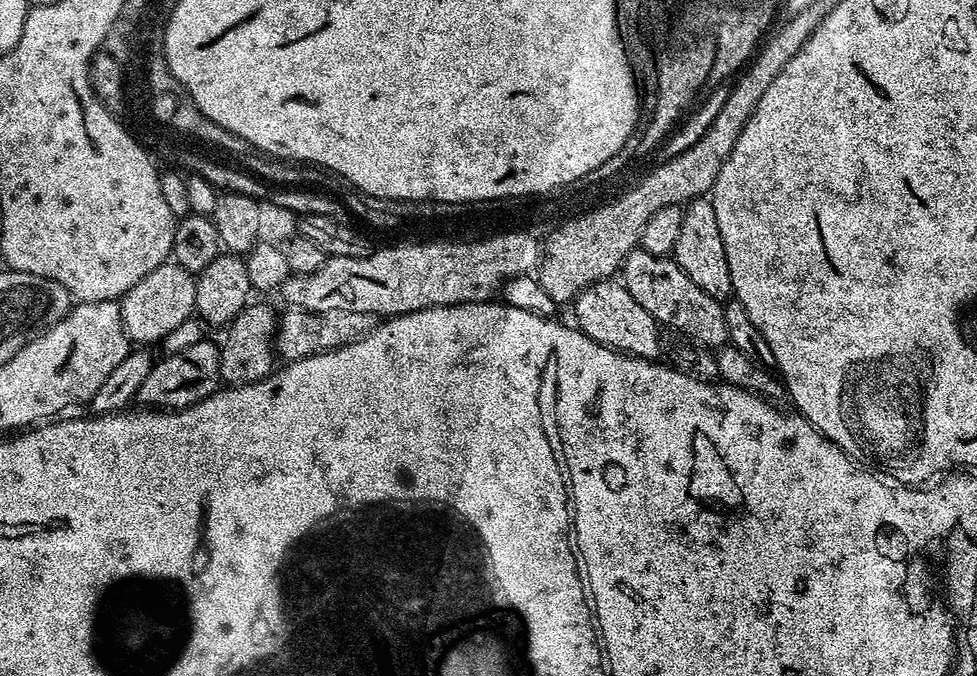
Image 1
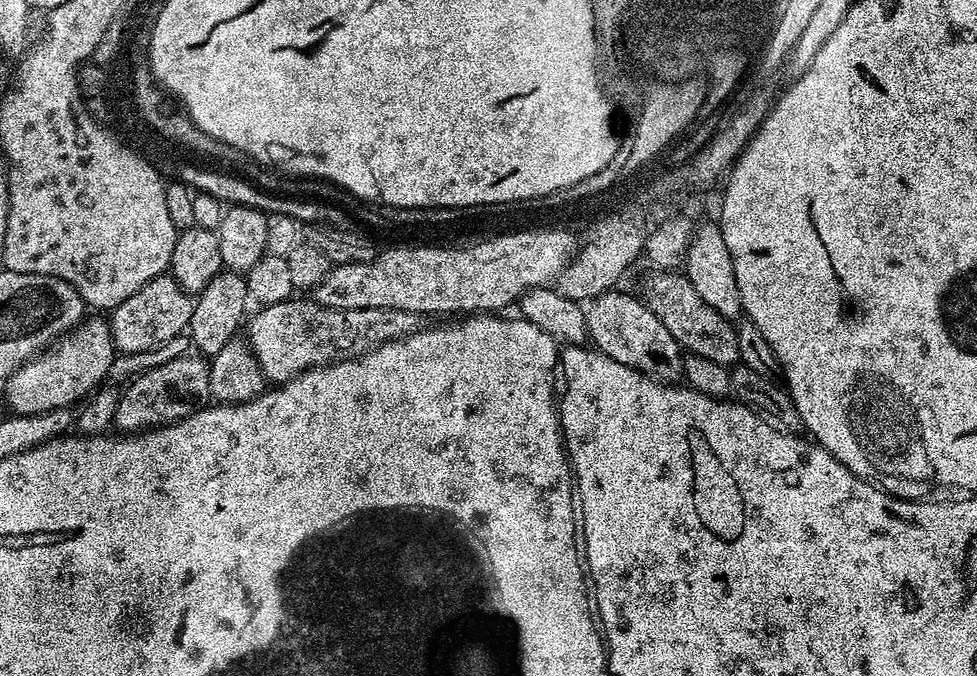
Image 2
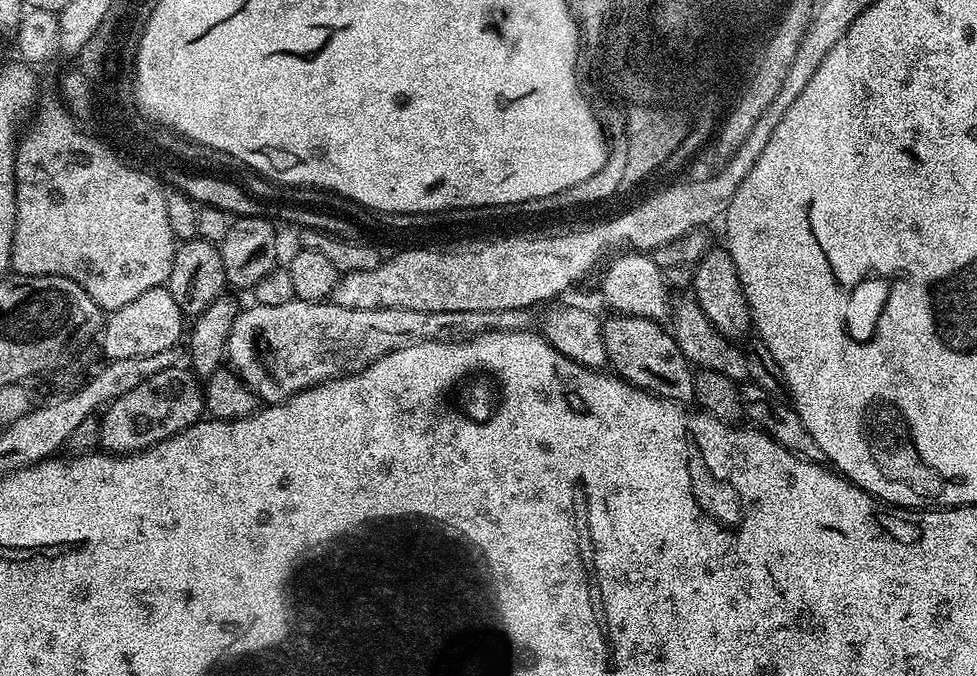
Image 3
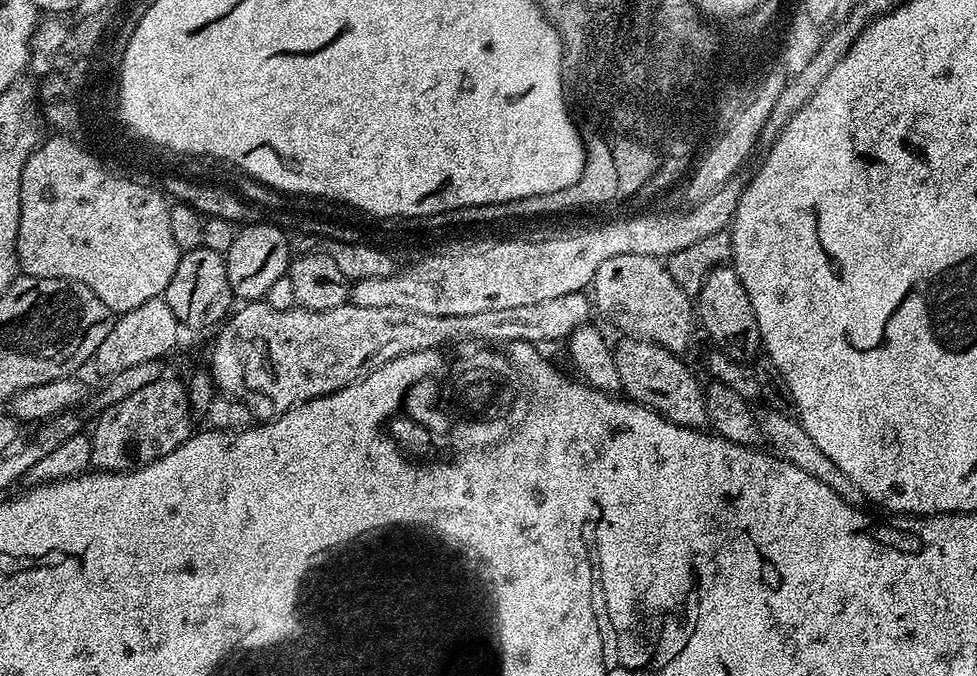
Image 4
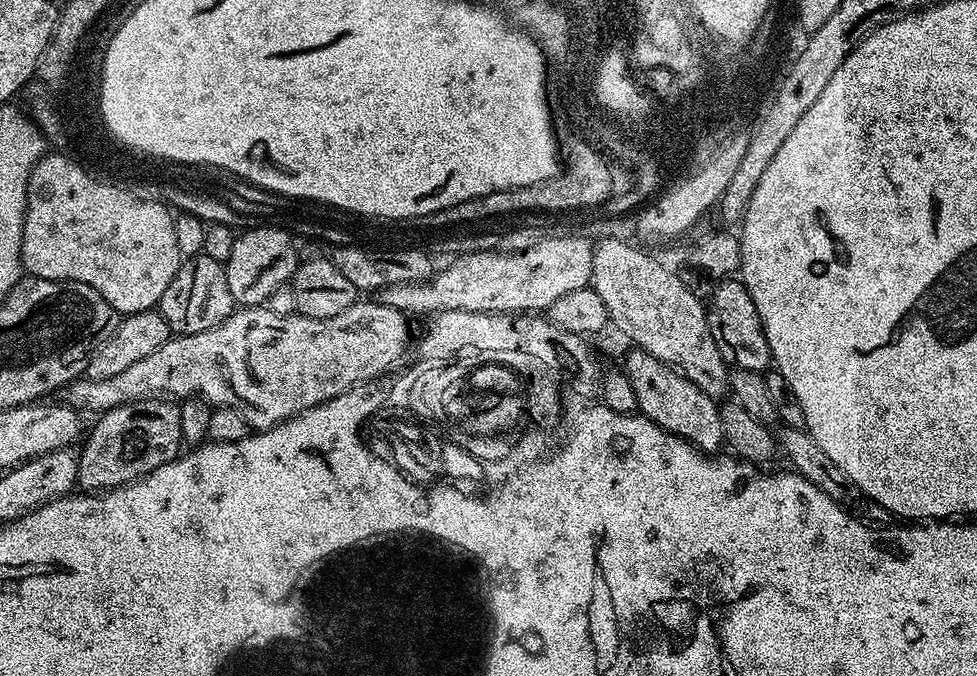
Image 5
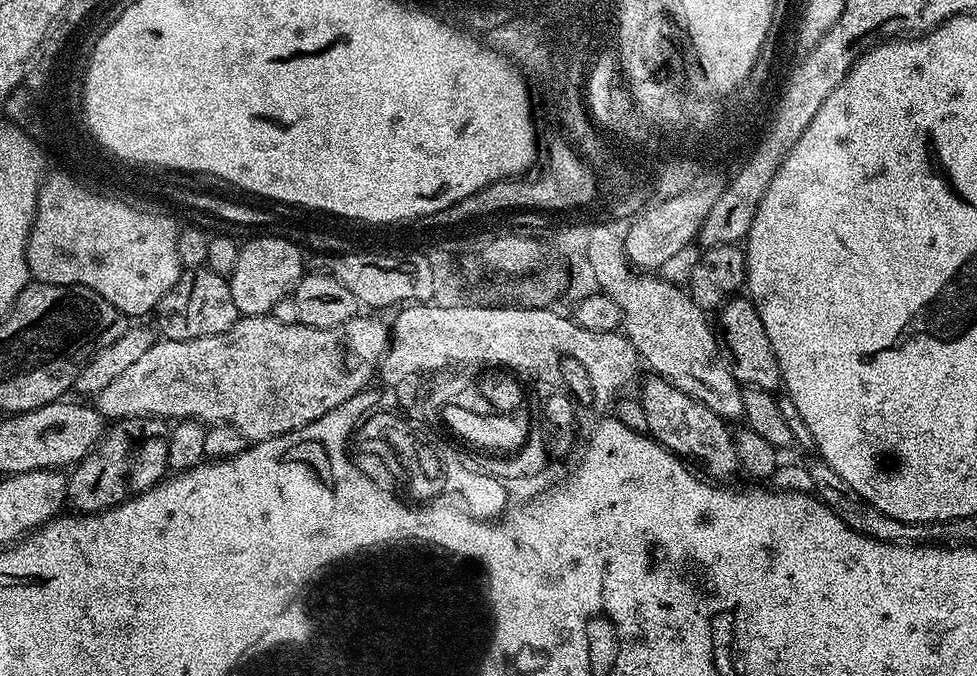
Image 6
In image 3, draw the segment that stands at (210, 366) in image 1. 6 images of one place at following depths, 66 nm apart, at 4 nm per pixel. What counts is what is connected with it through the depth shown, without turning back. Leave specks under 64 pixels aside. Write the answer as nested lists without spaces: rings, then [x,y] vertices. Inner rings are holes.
[[[177,366],[146,378],[142,386],[134,386],[130,394],[113,400],[99,417],[99,447],[109,454],[139,454],[158,442],[197,424],[205,415],[204,389],[201,381],[187,367]]]

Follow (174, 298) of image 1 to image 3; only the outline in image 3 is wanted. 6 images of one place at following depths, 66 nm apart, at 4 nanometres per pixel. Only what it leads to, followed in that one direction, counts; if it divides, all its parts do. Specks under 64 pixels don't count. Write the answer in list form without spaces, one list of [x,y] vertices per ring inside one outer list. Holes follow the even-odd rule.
[[[167,287],[146,290],[146,294],[134,298],[134,302],[126,302],[126,306],[107,313],[102,329],[103,359],[110,361],[120,358],[143,358],[146,354],[162,354],[162,350],[176,348],[185,332],[186,315]]]

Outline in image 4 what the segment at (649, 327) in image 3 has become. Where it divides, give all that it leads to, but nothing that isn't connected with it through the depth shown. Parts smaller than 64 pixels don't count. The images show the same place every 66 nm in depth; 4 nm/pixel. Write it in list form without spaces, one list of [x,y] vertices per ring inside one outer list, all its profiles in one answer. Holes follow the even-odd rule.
[[[624,338],[614,348],[616,365],[622,385],[622,392],[629,400],[645,404],[653,412],[664,416],[683,428],[703,429],[708,424],[704,405],[704,388],[696,381],[696,376],[683,364],[679,355],[673,354],[650,340]]]

